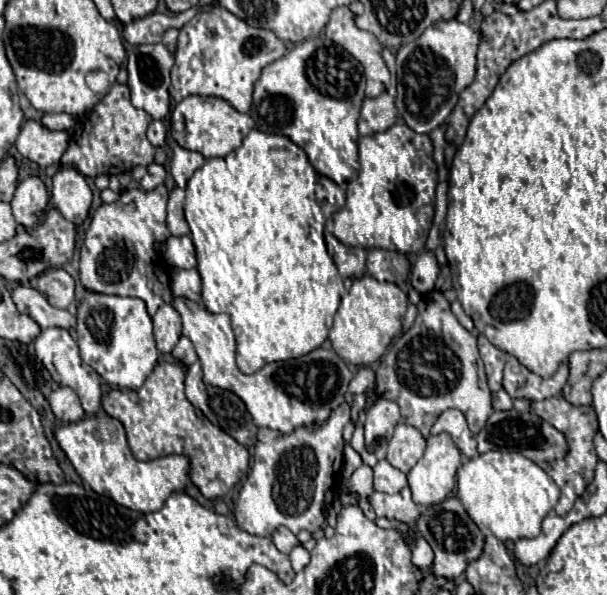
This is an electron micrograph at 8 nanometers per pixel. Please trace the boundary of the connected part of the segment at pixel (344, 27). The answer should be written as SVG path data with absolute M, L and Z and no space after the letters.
M340 6L330 12L330 20L324 28L324 34L326 38L342 46L346 52L350 52L364 66L364 74L370 84L366 96L368 98L380 96L388 86L390 72L382 58L382 44L376 40L376 36L356 28L348 6Z

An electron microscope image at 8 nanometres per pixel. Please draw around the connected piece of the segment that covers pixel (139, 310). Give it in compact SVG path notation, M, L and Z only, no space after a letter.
M86 292L76 306L76 336L82 360L112 386L136 390L156 366L158 348L154 342L152 318L140 298Z

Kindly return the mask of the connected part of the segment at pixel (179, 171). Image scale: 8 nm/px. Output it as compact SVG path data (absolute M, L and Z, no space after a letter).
M174 146L170 158L170 172L176 180L178 188L186 188L188 178L204 164L204 156L200 152L192 152L180 146Z

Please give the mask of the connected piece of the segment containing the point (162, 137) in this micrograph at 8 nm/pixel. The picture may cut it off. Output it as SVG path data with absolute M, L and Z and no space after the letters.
M160 120L150 122L148 140L152 142L152 146L166 146L166 128L164 128L164 124Z

